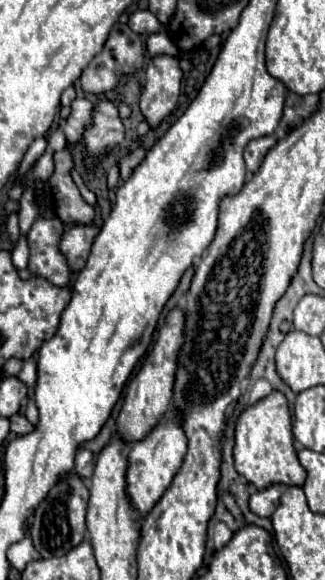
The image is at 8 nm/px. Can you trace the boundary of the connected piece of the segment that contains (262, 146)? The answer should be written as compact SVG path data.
M266 135L266 137L260 137L260 139L252 139L246 149L244 149L244 161L246 161L246 167L250 171L256 171L264 159L264 155L268 153L268 149L276 143L276 137L272 135Z

